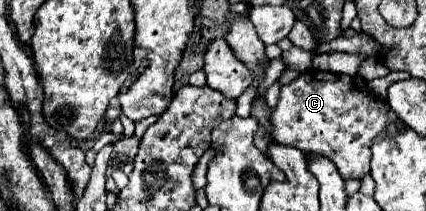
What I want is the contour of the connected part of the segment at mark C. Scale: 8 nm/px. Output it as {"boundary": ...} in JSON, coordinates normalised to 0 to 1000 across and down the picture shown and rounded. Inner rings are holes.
{"boundary":[[[718,336],[700,374],[671,393],[657,431],[657,479],[638,526],[648,668],[700,697],[714,725],[761,735],[789,773],[808,848],[845,848],[869,801],[873,659],[911,583],[944,583],[911,488],[878,460],[854,374],[761,336]]]}

